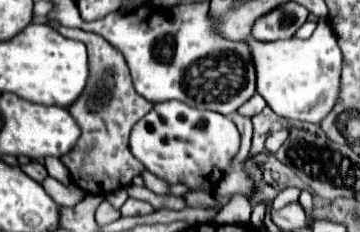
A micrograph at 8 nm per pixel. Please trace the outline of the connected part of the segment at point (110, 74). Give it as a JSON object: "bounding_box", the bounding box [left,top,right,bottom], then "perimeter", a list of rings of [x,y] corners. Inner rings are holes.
{"bounding_box":[47,19,153,195],"perimeter":[[[47,19],[47,25],[57,29],[63,37],[83,41],[89,51],[89,67],[91,67],[91,79],[87,83],[85,93],[69,107],[71,115],[81,127],[81,139],[71,153],[63,155],[61,161],[71,171],[71,179],[85,193],[105,195],[115,189],[127,187],[135,175],[141,175],[145,171],[139,159],[135,159],[133,153],[129,151],[129,133],[133,125],[153,109],[153,103],[133,89],[131,75],[123,55],[115,47],[111,47],[103,37],[99,37],[97,33],[85,33],[83,29],[63,27],[55,19]],[[97,91],[105,91],[107,95],[105,101],[97,95]]]}

